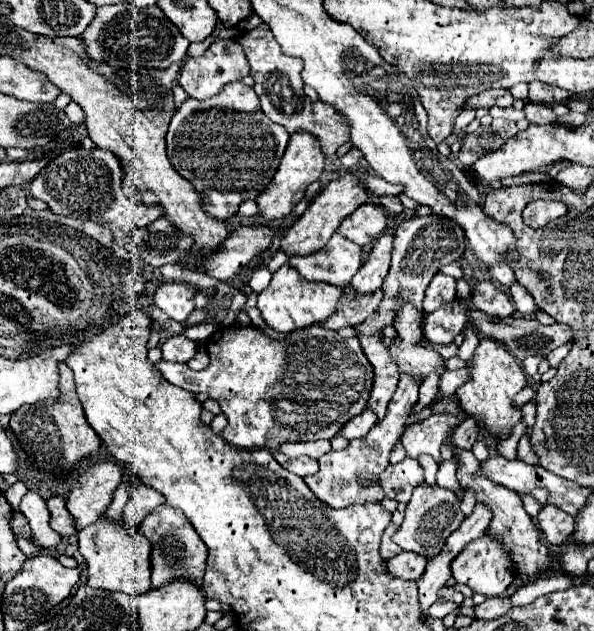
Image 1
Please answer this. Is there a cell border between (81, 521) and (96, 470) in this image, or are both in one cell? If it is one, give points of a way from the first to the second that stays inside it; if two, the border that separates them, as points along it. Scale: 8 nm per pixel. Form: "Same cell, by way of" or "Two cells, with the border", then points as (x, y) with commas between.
Same cell, by way of (88, 496)

